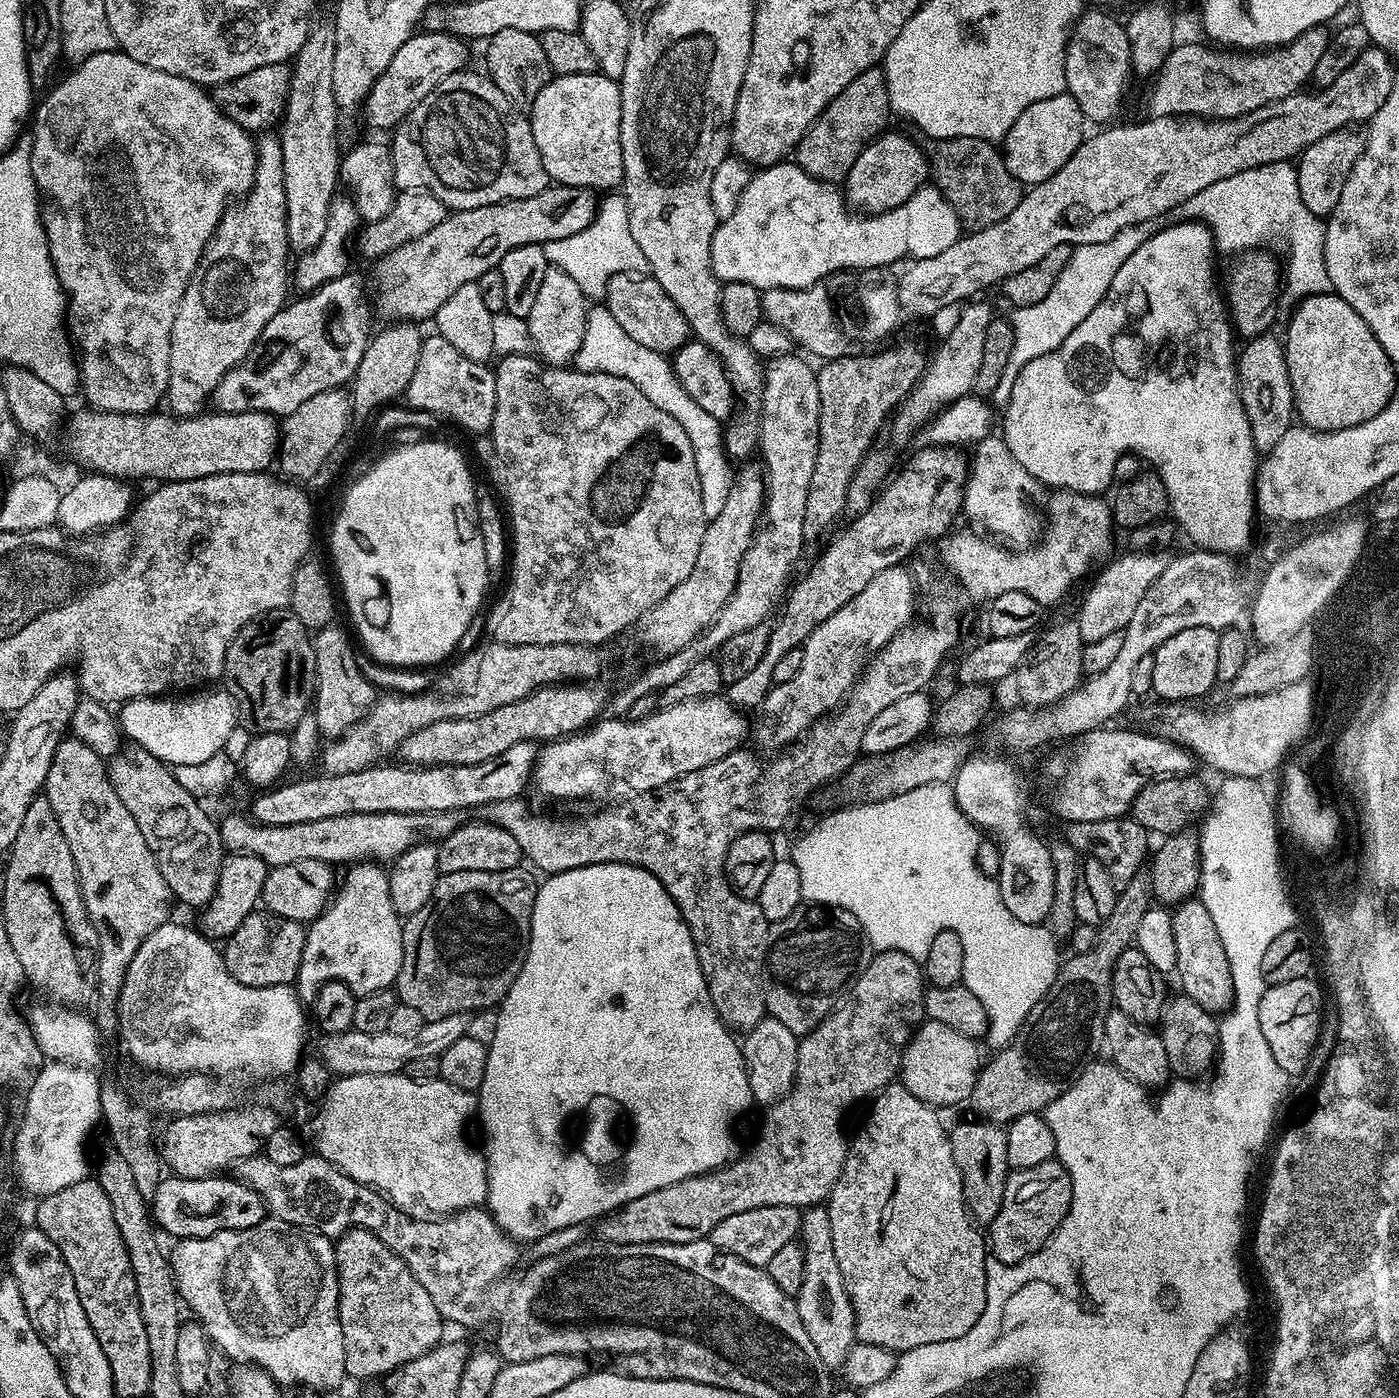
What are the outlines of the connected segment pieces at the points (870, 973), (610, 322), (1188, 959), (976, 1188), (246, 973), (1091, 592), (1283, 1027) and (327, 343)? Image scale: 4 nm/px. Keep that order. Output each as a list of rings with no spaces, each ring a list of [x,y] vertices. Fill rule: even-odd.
[[[877,951],[875,955],[873,960],[871,957],[863,965],[854,983],[847,989],[848,997],[797,1043],[796,1076],[792,1088],[782,1099],[775,1100],[763,1109],[764,1117],[760,1120],[756,1141],[749,1146],[748,1153],[745,1156],[737,1155],[715,1172],[691,1176],[682,1182],[662,1186],[660,1190],[650,1190],[650,1194],[642,1194],[642,1198],[634,1198],[634,1202],[611,1213],[599,1225],[604,1235],[601,1237],[607,1243],[689,1244],[711,1237],[714,1226],[730,1218],[730,1214],[742,1214],[746,1210],[766,1206],[790,1206],[807,1210],[827,1201],[842,1174],[850,1147],[849,1137],[844,1137],[844,1115],[859,1100],[867,1101],[875,1097],[880,1089],[897,1079],[900,1055],[912,1033],[925,1019],[926,981],[918,961],[901,952]]]
[[[603,304],[591,305],[587,312],[586,330],[583,331],[582,344],[573,356],[573,365],[580,372],[596,372],[614,374],[615,377],[625,377],[634,383],[646,398],[650,396],[685,396],[673,374],[671,361],[661,352],[641,346],[630,334],[619,326],[614,316]]]
[[[1191,898],[1175,905],[1172,926],[1174,947],[1178,950],[1174,976],[1180,979],[1179,991],[1194,998],[1194,1002],[1198,1002],[1198,1006],[1207,1012],[1219,1014],[1223,1008],[1231,1009],[1230,964],[1226,962],[1226,952],[1222,950],[1222,942],[1218,938],[1218,926],[1214,926],[1214,918],[1210,918],[1210,910],[1206,910],[1204,901]]]
[[[983,1118],[971,1119],[951,1125],[948,1141],[952,1147],[954,1162],[961,1174],[968,1215],[977,1225],[988,1226],[1002,1206],[1004,1183],[1010,1175],[1006,1158],[1006,1131],[1001,1125],[993,1124]]]
[[[257,910],[245,918],[232,936],[227,937],[222,948],[224,964],[229,974],[246,986],[292,984],[295,976],[302,972],[305,939],[306,928],[301,921]]]
[[[1128,552],[1123,555],[1117,560],[1109,559],[1103,565],[1105,568],[1100,573],[1095,573],[1096,581],[1089,586],[1088,593],[1080,604],[1080,613],[1075,613],[1080,637],[1085,642],[1098,642],[1107,636],[1115,636],[1124,629],[1138,602],[1142,601],[1147,588],[1162,574],[1166,563],[1165,557],[1155,552]]]
[[[1308,976],[1265,987],[1262,998],[1254,1006],[1255,1027],[1266,1038],[1278,1066],[1286,1070],[1289,1078],[1296,1078],[1312,1056],[1312,1047],[1320,1036],[1320,1011],[1323,1008],[1324,996]]]
[[[352,270],[345,271],[343,276],[327,280],[321,288],[316,288],[313,292],[301,295],[301,300],[285,303],[282,308],[265,324],[265,328],[257,336],[252,348],[238,361],[232,368],[225,370],[220,380],[214,386],[210,395],[210,404],[218,412],[271,412],[277,418],[289,416],[302,402],[306,402],[318,392],[323,392],[325,388],[338,386],[348,381],[356,375],[356,361],[358,359],[358,344],[356,348],[356,276]]]

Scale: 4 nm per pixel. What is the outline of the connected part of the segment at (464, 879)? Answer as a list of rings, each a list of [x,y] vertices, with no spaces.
[[[509,866],[506,868],[475,868],[474,870],[462,870],[461,872],[446,872],[437,880],[432,896],[422,906],[419,915],[424,919],[424,925],[417,932],[411,930],[404,934],[404,957],[402,958],[402,970],[398,974],[394,991],[399,1003],[414,1006],[428,1020],[441,1020],[443,1016],[454,1016],[463,1013],[463,1008],[488,1008],[499,1005],[508,992],[508,987],[514,982],[514,978],[520,972],[521,966],[528,953],[528,939],[532,929],[532,911],[536,901],[536,889],[538,880],[535,880],[528,872],[523,872],[523,867]]]

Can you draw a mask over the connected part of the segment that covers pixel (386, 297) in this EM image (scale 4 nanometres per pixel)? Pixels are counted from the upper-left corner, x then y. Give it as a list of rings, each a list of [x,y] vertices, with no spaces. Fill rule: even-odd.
[[[556,184],[541,190],[538,194],[534,194],[534,198],[522,198],[521,200],[507,200],[501,204],[491,204],[490,206],[478,206],[472,210],[465,212],[452,212],[442,222],[438,222],[438,226],[434,226],[432,230],[426,230],[420,236],[415,236],[412,240],[403,240],[396,247],[388,249],[375,261],[376,264],[372,268],[372,288],[376,291],[376,312],[388,322],[421,322],[427,318],[435,317],[438,306],[442,306],[442,302],[446,302],[446,298],[450,298],[450,294],[454,294],[454,290],[458,290],[458,286],[463,284],[471,284],[480,279],[482,274],[486,274],[486,270],[497,267],[500,260],[509,252],[518,246],[526,246],[527,244],[543,244],[547,240],[557,240],[558,238],[570,238],[570,234],[578,234],[578,230],[585,228],[589,222],[596,216],[598,207],[598,196],[591,188],[575,188],[574,186],[566,186],[565,184]]]

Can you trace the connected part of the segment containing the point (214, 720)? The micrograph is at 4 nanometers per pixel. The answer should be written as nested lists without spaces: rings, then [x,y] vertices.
[[[208,686],[181,694],[141,696],[125,701],[120,710],[121,731],[125,731],[135,745],[176,768],[200,764],[223,751],[229,735],[236,728],[235,700],[222,686]]]

